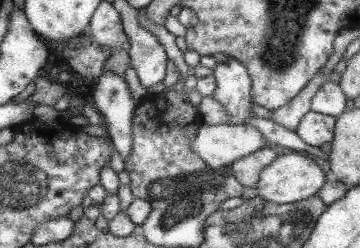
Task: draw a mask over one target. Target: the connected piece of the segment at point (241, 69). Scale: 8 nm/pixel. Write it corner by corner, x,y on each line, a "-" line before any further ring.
235,58
216,63
214,73
214,92
212,95
230,114
228,123
246,124
256,118
251,112
251,80
246,67

